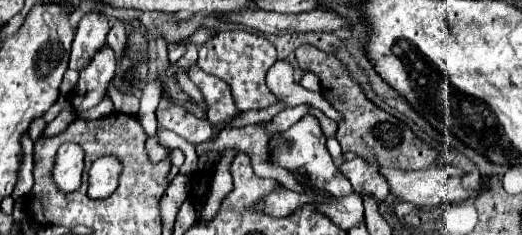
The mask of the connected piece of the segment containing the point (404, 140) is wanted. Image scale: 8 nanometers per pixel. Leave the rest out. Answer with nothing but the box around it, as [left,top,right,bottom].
[295,45,437,169]

